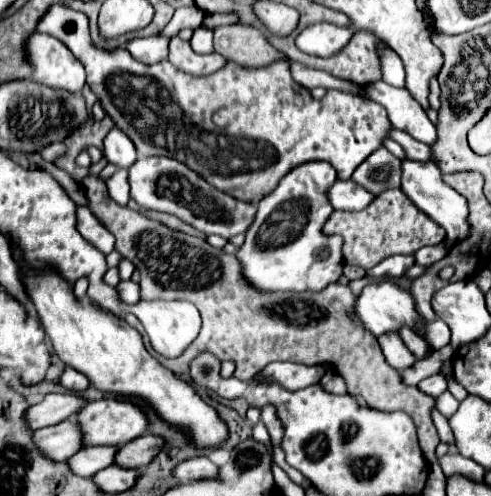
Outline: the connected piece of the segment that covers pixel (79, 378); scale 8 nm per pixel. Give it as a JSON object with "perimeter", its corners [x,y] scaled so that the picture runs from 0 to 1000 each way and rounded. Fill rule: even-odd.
{"perimeter":[[[136,740],[132,752],[124,756],[124,768],[120,768],[136,788],[149,788],[149,792],[165,792],[165,788],[177,788],[181,784],[181,764],[173,756],[165,756],[161,748]]]}

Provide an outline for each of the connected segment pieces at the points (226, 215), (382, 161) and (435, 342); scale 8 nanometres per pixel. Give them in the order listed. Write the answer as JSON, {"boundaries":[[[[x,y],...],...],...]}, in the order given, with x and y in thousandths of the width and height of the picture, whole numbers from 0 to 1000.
{"boundaries":[[[[283,317],[263,337],[263,377],[267,401],[275,401],[287,421],[356,433],[418,474],[434,470],[458,482],[483,470],[499,470],[507,462],[507,450],[515,450],[515,433],[523,425],[515,409],[483,405],[442,385],[397,345],[385,345],[373,329],[344,317]]],[[[784,296],[760,304],[719,349],[719,365],[747,381],[756,393],[772,393],[784,381],[813,377],[817,325]]],[[[890,643],[866,659],[866,683],[878,704],[898,704],[914,692],[914,659],[898,643]]]]}

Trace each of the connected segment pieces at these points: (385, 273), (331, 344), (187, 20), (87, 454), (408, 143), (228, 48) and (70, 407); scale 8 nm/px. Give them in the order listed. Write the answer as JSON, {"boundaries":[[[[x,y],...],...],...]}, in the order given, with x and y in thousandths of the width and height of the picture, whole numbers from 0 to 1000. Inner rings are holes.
{"boundaries":[[[[804,514],[804,518],[788,518],[784,526],[776,526],[772,534],[764,534],[760,542],[752,542],[743,554],[747,558],[764,558],[764,563],[780,563],[780,558],[817,558],[829,538],[841,534],[841,518],[825,518],[825,514]]],[[[173,357],[165,365],[165,373],[173,381],[177,413],[189,425],[189,433],[202,442],[202,450],[210,450],[234,474],[234,482],[238,482],[234,502],[246,514],[255,514],[287,546],[287,603],[291,607],[369,603],[369,607],[393,611],[409,631],[413,655],[409,655],[405,679],[360,724],[336,724],[328,716],[312,716],[328,736],[336,736],[352,752],[369,756],[369,752],[381,752],[385,732],[401,716],[434,712],[446,728],[475,728],[483,736],[479,756],[483,756],[483,764],[495,764],[495,768],[507,768],[527,744],[536,744],[540,736],[548,736],[556,728],[605,728],[605,732],[617,732],[617,736],[678,736],[686,756],[695,756],[703,764],[707,784],[715,788],[715,796],[735,796],[760,825],[829,833],[841,845],[845,861],[849,861],[853,897],[857,897],[866,921],[870,925],[890,925],[886,921],[886,901],[894,897],[894,877],[890,877],[890,865],[886,865],[882,845],[878,845],[878,829],[882,829],[890,804],[862,792],[862,788],[853,788],[849,780],[825,776],[817,768],[817,752],[784,728],[784,720],[776,712],[776,700],[768,692],[768,679],[760,679],[752,667],[743,667],[743,659],[735,659],[719,647],[715,631],[723,623],[723,595],[715,591],[715,583],[707,575],[674,571],[662,587],[650,587],[650,591],[625,587],[625,591],[523,595],[515,587],[515,579],[499,579],[499,563],[491,563],[491,550],[487,550],[491,538],[487,538],[479,514],[462,514],[462,510],[454,510],[454,502],[430,498],[409,478],[389,478],[389,474],[377,474],[377,470],[344,466],[336,454],[328,454],[320,446],[308,446],[308,442],[291,438],[279,425],[267,425],[259,417],[242,417],[222,397],[218,377],[202,357]]],[[[369,14],[356,22],[356,30],[348,34],[348,42],[328,58],[324,71],[336,71],[336,75],[352,75],[360,71],[369,58],[401,58],[413,42],[413,22],[401,18],[401,14]]],[[[169,901],[136,929],[136,938],[149,958],[189,962],[198,950],[230,933],[234,913],[238,913],[238,901]]],[[[802,258],[792,268],[792,278],[813,288],[825,300],[829,321],[841,321],[841,325],[878,325],[874,296],[866,288],[853,288],[853,284],[841,280],[827,266]]],[[[454,50],[454,54],[438,54],[434,67],[442,79],[438,103],[487,131],[536,135],[548,123],[576,115],[540,83],[532,63],[515,54]]],[[[132,792],[132,796],[92,796],[92,804],[75,817],[55,821],[51,829],[51,853],[63,869],[75,869],[84,861],[100,861],[108,853],[124,853],[132,845],[141,845],[145,837],[153,837],[161,829],[161,821],[169,821],[169,804],[149,796],[149,792]]]]}

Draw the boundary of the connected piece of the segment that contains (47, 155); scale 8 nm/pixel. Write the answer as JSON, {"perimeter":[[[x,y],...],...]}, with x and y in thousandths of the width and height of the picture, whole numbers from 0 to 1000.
{"perimeter":[[[112,286],[96,292],[84,304],[84,313],[90,323],[98,327],[112,327],[116,319],[130,310],[134,304],[134,296],[124,286]]]}

